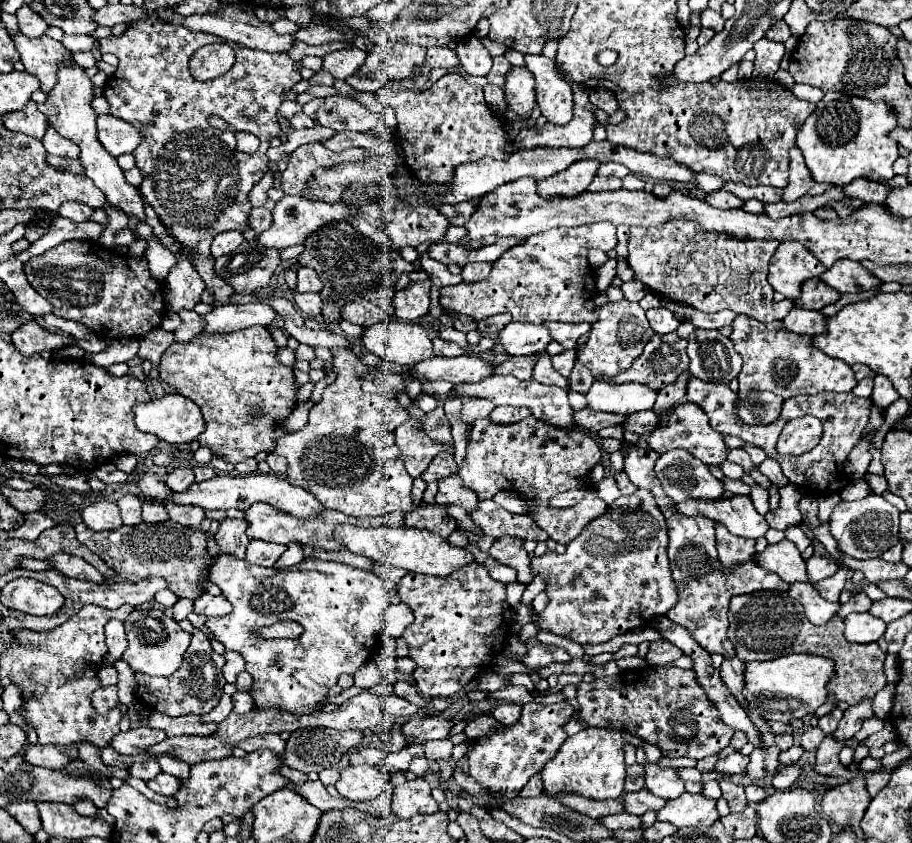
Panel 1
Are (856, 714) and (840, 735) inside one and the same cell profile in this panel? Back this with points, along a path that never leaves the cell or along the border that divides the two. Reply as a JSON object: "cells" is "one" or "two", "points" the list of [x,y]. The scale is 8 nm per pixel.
{"cells":"one","points":[[845,729]]}

